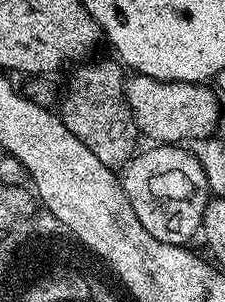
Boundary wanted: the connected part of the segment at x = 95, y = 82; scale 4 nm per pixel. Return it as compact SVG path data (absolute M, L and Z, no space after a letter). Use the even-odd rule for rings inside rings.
M103 58L100 62L87 60L72 69L75 71L71 74L71 91L63 98L61 117L65 128L69 128L101 164L123 168L136 153L135 145L141 142L141 135L127 103L124 67L111 58Z

